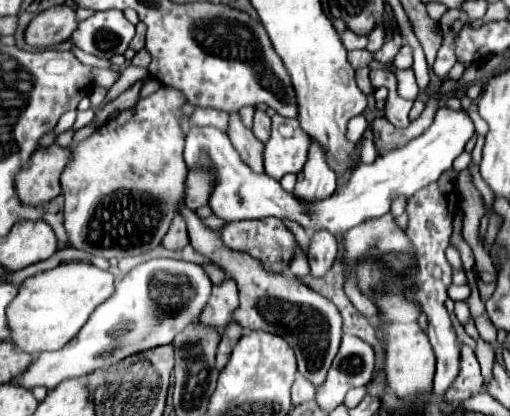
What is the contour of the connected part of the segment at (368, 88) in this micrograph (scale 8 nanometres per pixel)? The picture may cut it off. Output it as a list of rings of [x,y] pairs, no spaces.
[[[359,68],[355,74],[357,74],[357,84],[359,84],[359,88],[361,88],[365,94],[373,92],[373,86],[371,86],[371,80],[369,80],[369,68]]]

